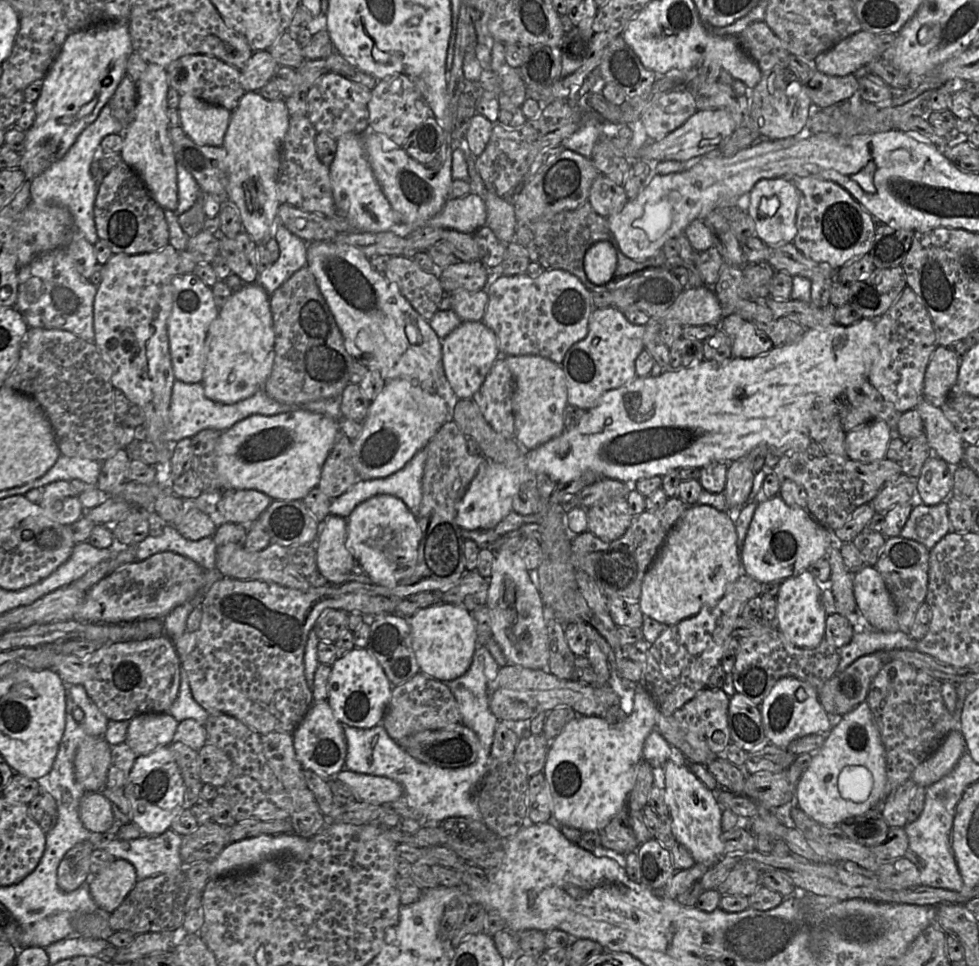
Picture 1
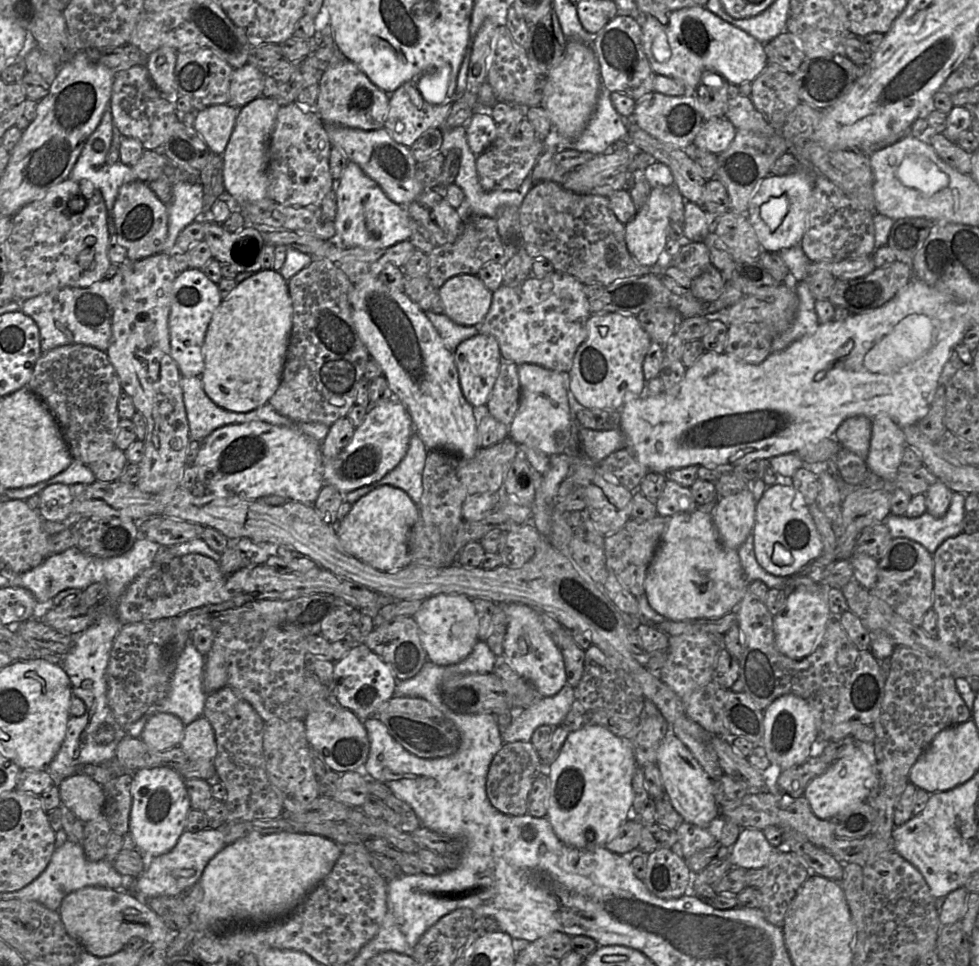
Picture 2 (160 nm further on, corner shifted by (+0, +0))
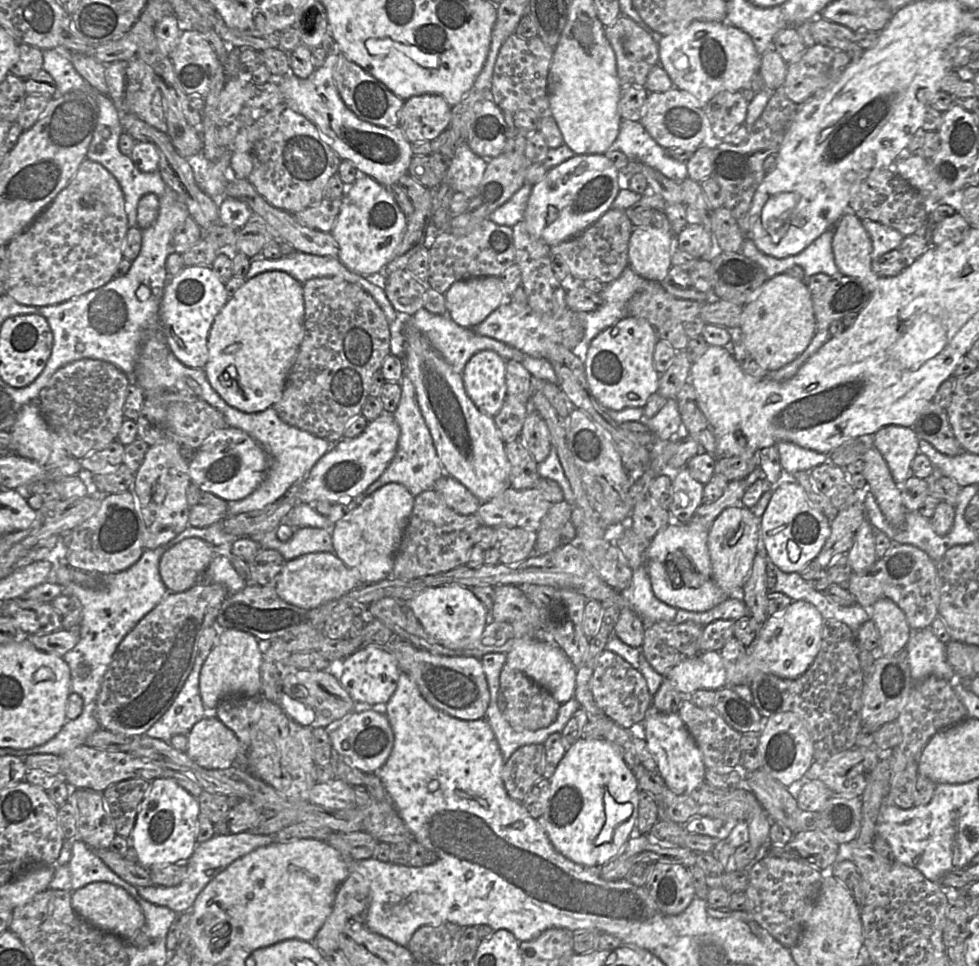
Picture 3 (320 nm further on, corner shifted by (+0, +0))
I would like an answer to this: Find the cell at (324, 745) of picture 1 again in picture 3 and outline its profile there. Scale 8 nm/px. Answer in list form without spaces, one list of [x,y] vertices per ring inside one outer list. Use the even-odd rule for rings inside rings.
[[[376,710],[352,712],[333,727],[327,726],[325,728],[329,733],[334,752],[366,774],[377,773],[391,754],[394,733],[386,715]]]

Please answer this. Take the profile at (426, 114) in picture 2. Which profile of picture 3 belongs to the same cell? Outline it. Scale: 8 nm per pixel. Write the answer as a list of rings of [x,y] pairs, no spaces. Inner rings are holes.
[[[424,94],[404,101],[399,127],[410,143],[431,142],[451,124],[452,106],[440,95]]]

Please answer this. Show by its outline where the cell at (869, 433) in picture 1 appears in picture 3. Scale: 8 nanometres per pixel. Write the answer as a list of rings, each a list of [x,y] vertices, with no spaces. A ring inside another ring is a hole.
[[[889,425],[875,434],[874,446],[878,449],[897,484],[911,476],[911,462],[919,453],[919,438],[912,427]]]

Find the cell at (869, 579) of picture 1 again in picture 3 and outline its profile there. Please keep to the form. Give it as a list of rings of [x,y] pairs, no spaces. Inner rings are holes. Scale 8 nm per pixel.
[[[869,520],[859,527],[847,556],[853,573],[864,573],[876,561],[875,530]]]

